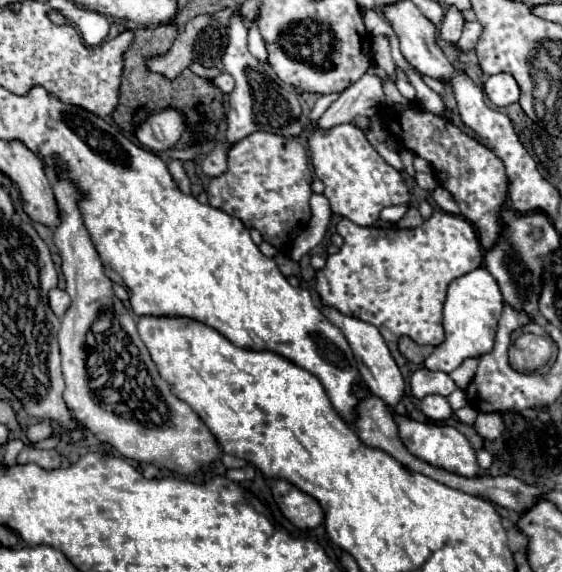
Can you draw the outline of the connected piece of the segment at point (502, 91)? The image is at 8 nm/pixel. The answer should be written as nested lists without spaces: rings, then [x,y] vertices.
[[[509,73],[491,75],[485,81],[483,91],[491,99],[491,103],[497,105],[497,107],[505,107],[505,105],[511,105],[511,103],[519,101],[519,85]]]

